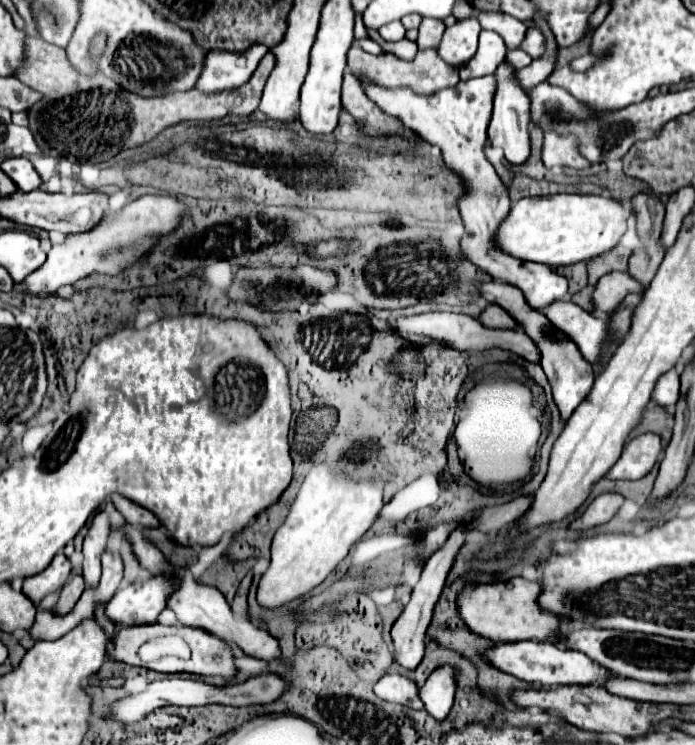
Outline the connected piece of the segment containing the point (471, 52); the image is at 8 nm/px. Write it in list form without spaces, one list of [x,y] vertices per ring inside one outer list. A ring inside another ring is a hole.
[[[477,18],[457,20],[453,26],[445,30],[443,40],[437,46],[437,54],[449,66],[455,66],[455,68],[459,68],[461,64],[467,64],[477,52],[479,32],[481,32],[481,26]]]

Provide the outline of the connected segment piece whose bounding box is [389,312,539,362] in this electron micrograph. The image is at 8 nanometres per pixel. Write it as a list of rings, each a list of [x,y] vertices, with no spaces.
[[[427,312],[427,314],[417,314],[411,318],[401,318],[389,322],[389,328],[397,332],[401,338],[405,338],[413,346],[425,346],[425,344],[445,344],[449,348],[457,348],[457,352],[481,352],[481,350],[491,350],[491,348],[501,348],[515,352],[523,356],[529,362],[539,362],[539,350],[535,342],[521,330],[491,330],[485,328],[479,320],[465,316],[465,314],[447,314],[447,312]]]

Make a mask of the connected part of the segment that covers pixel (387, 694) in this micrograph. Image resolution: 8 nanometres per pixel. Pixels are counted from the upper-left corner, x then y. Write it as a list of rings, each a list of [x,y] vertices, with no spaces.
[[[383,676],[377,684],[375,684],[375,694],[383,700],[389,702],[397,702],[415,710],[421,710],[421,698],[419,698],[419,686],[415,684],[415,680],[407,678],[407,676]]]

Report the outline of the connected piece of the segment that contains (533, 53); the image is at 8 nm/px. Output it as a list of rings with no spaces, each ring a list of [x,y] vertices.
[[[529,28],[521,50],[525,50],[533,60],[537,60],[541,54],[545,54],[545,36],[541,36],[541,32],[537,28]]]

